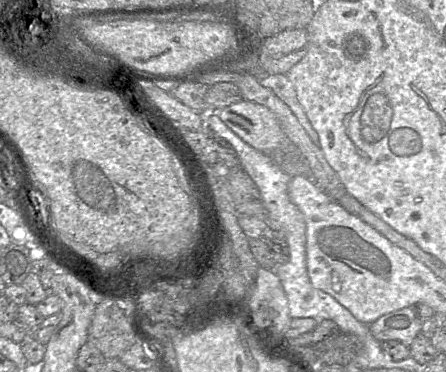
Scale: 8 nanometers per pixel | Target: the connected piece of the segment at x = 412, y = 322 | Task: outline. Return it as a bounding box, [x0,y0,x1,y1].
[369,307,423,346]

